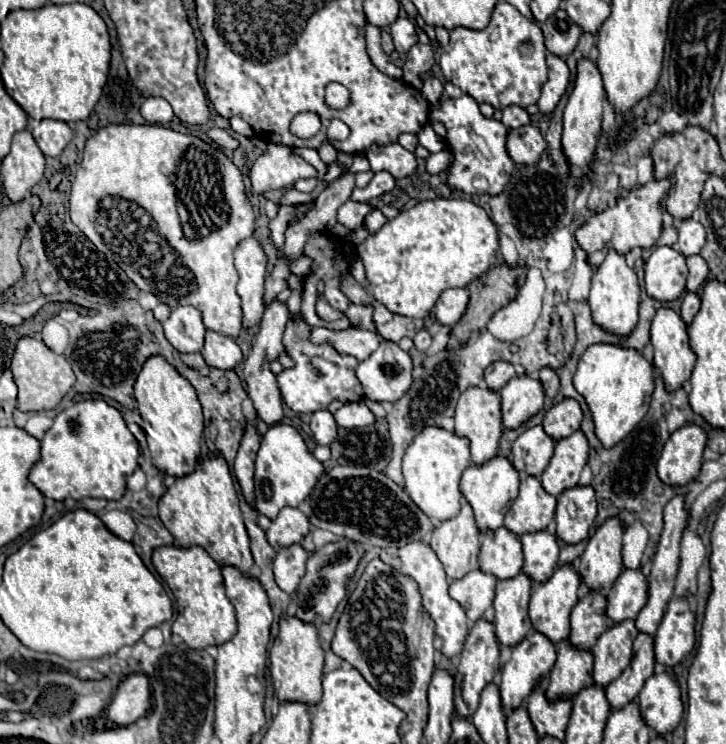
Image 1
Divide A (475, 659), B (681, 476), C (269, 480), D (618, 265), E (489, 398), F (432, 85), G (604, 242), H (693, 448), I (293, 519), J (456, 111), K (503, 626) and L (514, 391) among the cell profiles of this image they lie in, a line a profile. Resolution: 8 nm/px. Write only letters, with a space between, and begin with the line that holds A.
A
B H
C
D
E
F
G
I
J
K
L

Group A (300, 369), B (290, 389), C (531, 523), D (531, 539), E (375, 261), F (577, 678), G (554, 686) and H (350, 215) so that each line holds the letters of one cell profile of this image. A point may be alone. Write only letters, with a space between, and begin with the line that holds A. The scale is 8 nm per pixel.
A B
C
D
E
F G
H

